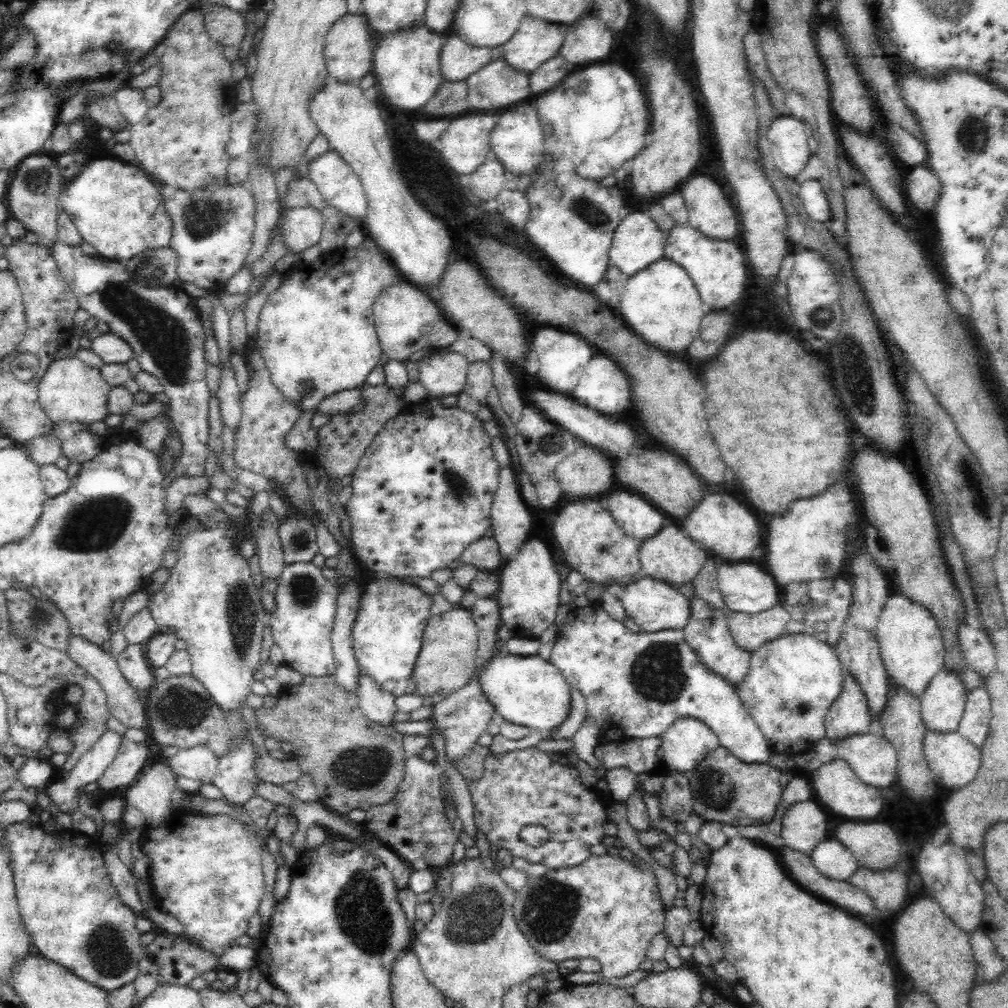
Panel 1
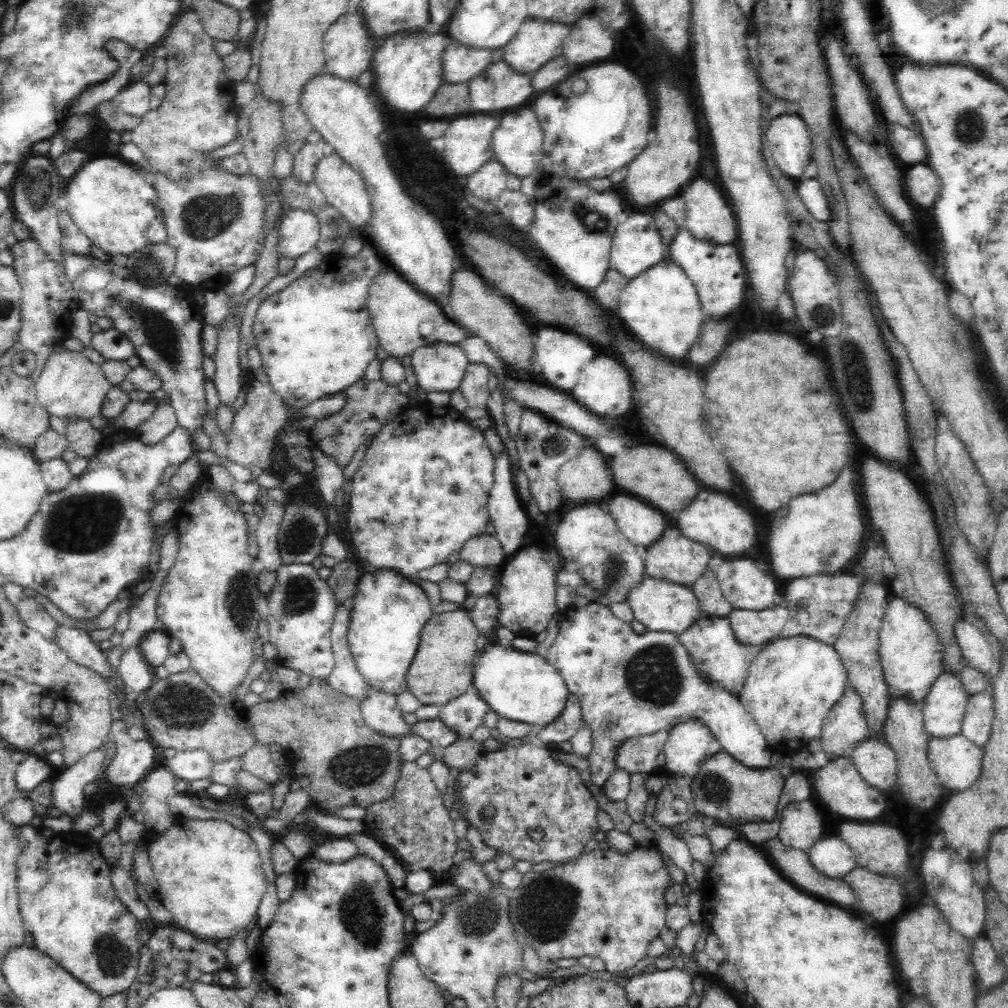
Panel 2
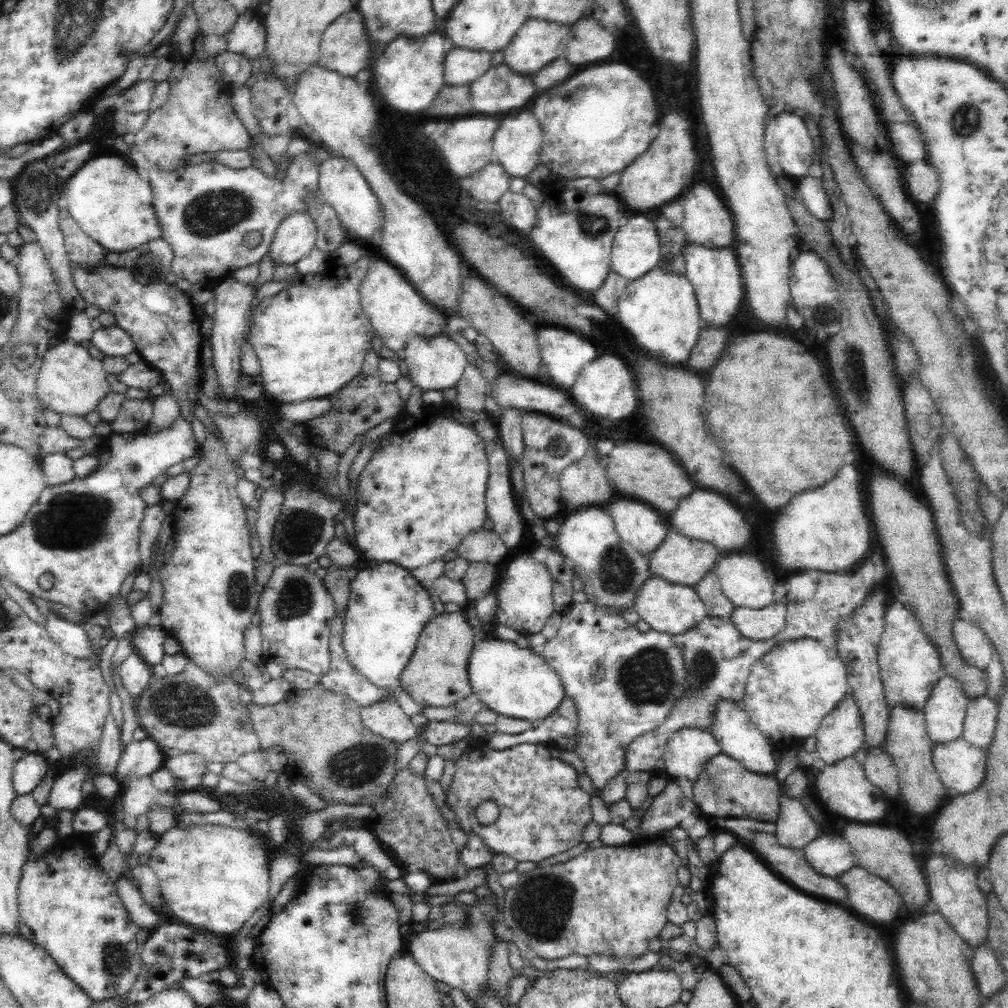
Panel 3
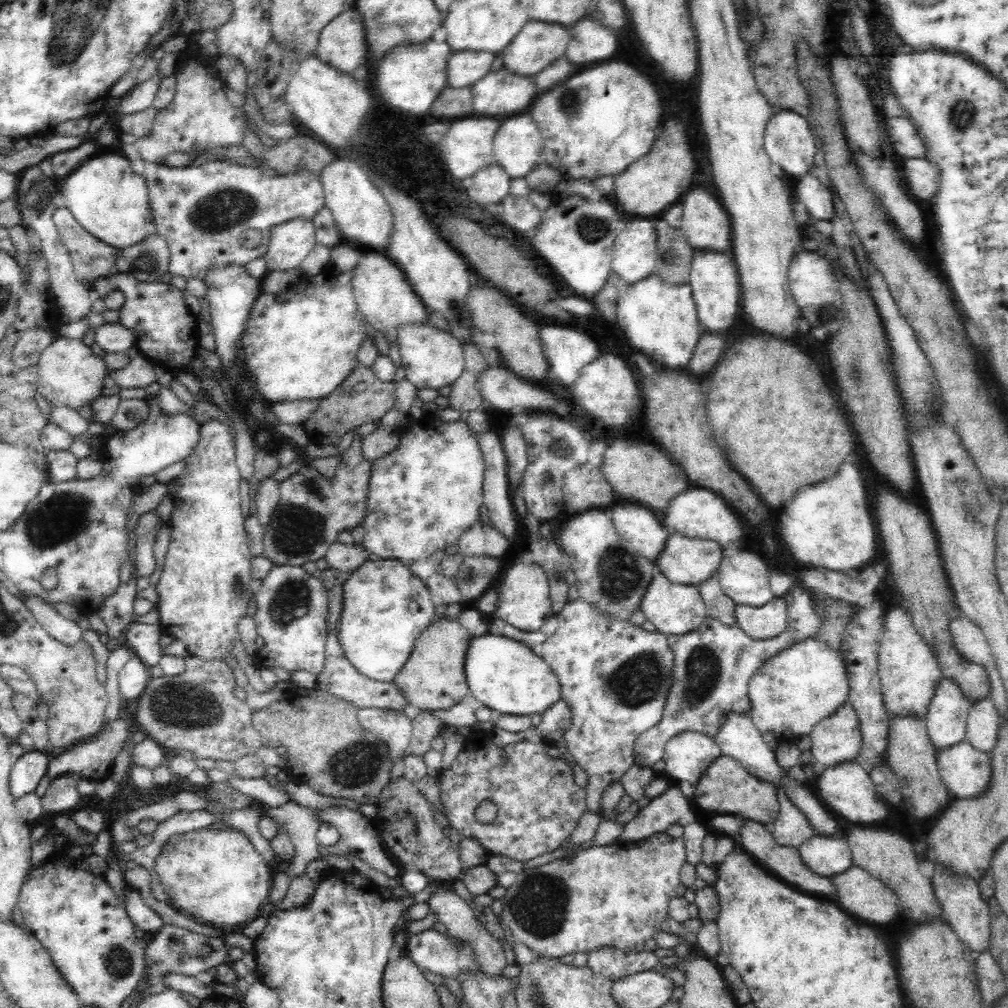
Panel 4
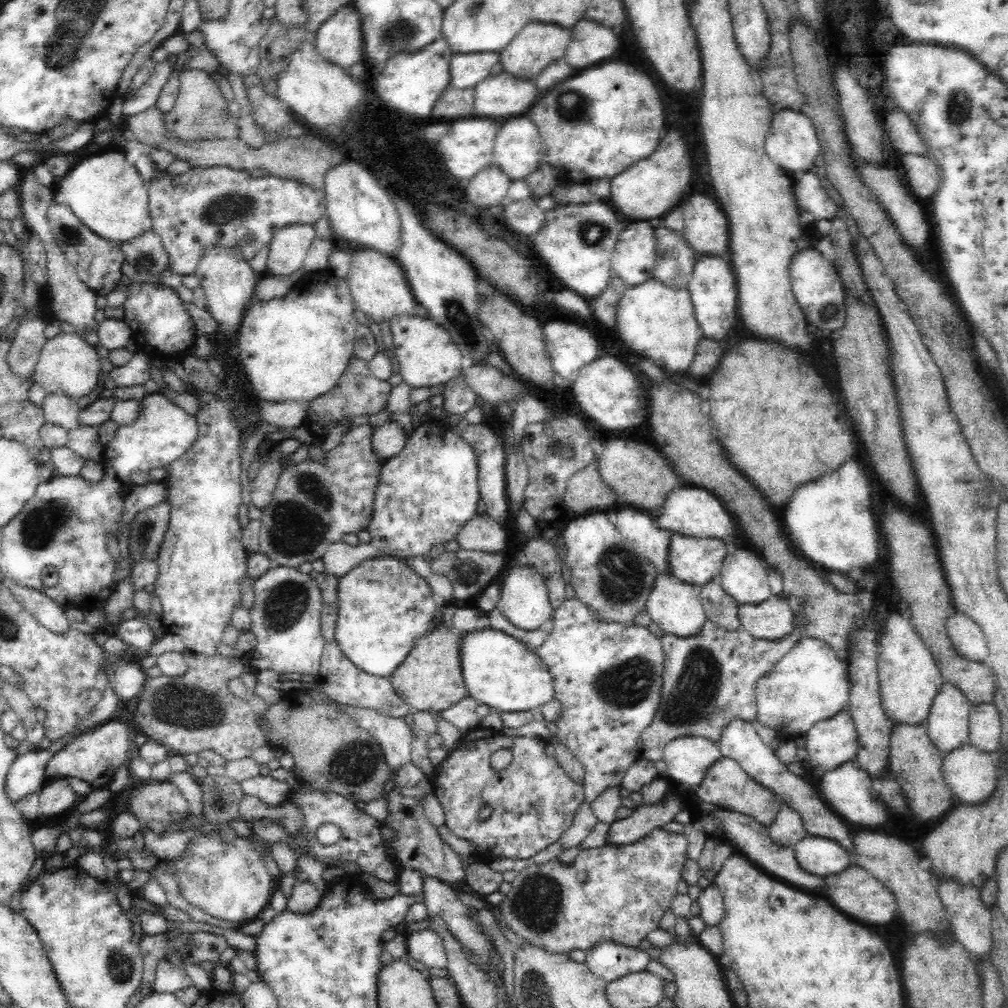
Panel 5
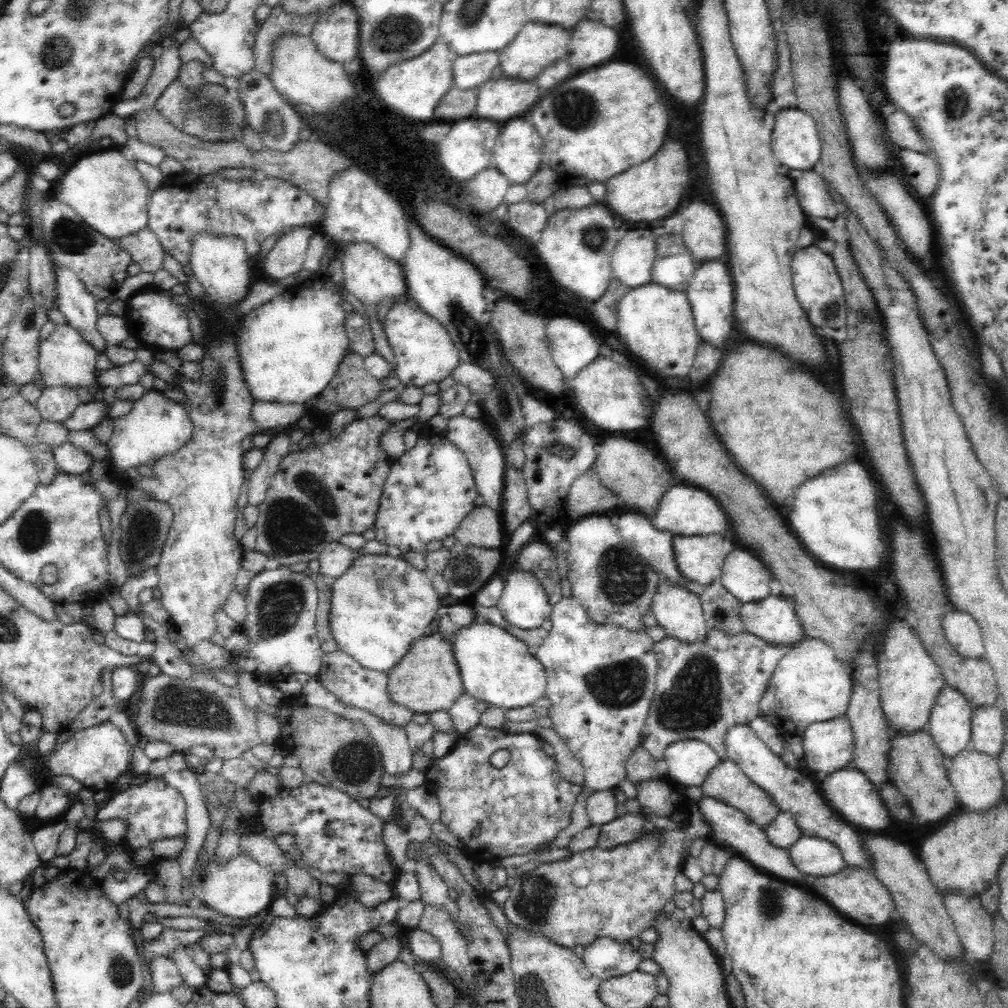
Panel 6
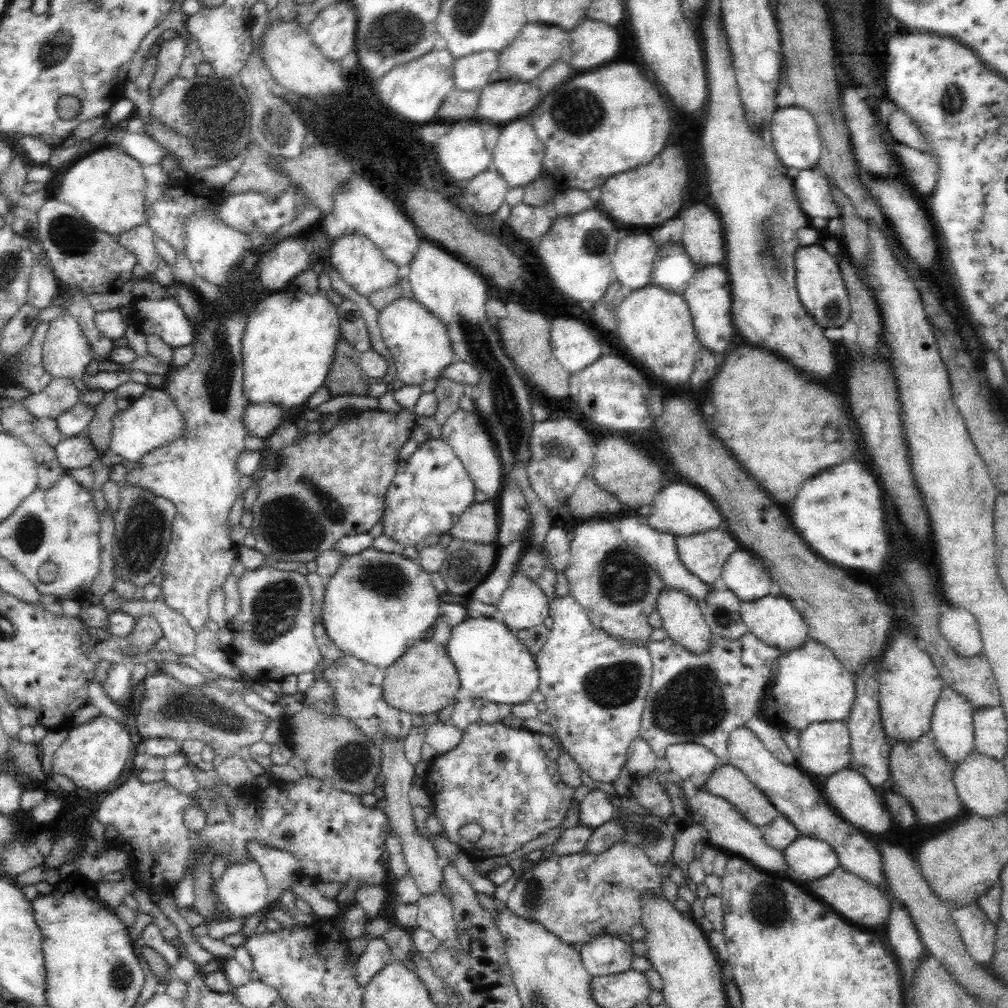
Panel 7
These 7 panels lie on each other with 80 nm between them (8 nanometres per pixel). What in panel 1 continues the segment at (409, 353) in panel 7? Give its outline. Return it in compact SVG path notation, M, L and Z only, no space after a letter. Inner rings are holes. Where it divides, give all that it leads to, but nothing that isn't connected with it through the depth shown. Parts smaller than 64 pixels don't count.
M440 349L419 362L420 384L430 397L458 395L467 385L469 362L456 352Z

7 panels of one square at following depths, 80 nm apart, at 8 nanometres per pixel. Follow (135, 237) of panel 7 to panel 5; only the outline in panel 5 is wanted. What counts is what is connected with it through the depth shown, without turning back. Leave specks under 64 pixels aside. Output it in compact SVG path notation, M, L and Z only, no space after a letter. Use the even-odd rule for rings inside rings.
M153 230L119 245L126 262L132 264L137 273L149 273L158 278L169 267L169 254L161 236Z

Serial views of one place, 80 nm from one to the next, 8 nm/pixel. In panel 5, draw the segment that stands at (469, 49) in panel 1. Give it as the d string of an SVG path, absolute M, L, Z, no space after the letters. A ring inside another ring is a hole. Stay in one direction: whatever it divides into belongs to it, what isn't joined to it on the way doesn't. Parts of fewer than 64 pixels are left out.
M497 52L456 53L450 61L449 84L459 89L474 88L490 75L492 67L499 61Z

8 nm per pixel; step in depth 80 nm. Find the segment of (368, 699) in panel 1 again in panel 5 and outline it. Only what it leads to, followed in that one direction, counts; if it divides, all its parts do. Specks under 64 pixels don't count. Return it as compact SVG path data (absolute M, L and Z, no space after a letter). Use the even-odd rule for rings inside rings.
M340 705L339 708L352 715L358 726L369 730L376 738L391 770L411 760L411 728L404 717L394 718L374 709L360 707Z

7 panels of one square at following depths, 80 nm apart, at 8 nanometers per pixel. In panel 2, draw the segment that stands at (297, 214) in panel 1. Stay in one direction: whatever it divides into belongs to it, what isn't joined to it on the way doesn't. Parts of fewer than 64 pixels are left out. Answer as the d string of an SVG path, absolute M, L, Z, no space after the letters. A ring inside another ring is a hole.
M290 209L280 222L277 253L280 256L298 258L317 245L319 232L320 223L314 213L308 210Z

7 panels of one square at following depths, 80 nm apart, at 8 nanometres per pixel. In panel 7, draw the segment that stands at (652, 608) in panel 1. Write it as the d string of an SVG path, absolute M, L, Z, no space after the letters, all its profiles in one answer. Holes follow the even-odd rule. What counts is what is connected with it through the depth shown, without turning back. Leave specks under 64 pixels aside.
M663 586L656 598L656 612L662 619L662 626L668 634L668 638L675 640L690 652L706 652L710 646L711 634L710 627L703 618L703 611L699 607L699 602L680 590Z

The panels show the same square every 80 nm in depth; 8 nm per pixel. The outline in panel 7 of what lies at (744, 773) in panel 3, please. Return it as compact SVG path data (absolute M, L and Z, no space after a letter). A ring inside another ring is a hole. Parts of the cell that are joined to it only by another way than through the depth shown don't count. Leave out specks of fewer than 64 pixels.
M730 763L716 767L701 788L724 798L758 827L772 822L780 813L770 799Z

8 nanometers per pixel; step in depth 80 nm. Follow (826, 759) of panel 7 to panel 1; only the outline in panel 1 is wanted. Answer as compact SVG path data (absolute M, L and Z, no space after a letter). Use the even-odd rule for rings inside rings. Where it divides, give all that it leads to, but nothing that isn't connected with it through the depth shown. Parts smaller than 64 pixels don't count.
M841 668L842 691L825 716L826 738L840 740L850 734L870 732L873 717L864 691L847 668Z

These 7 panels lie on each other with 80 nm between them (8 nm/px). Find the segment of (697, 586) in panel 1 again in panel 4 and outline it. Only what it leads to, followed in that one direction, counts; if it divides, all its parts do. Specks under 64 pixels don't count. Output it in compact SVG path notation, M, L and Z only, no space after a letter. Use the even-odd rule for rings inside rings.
M717 573L698 585L698 590L705 602L708 617L716 618L727 626L735 624L735 602L722 590Z

